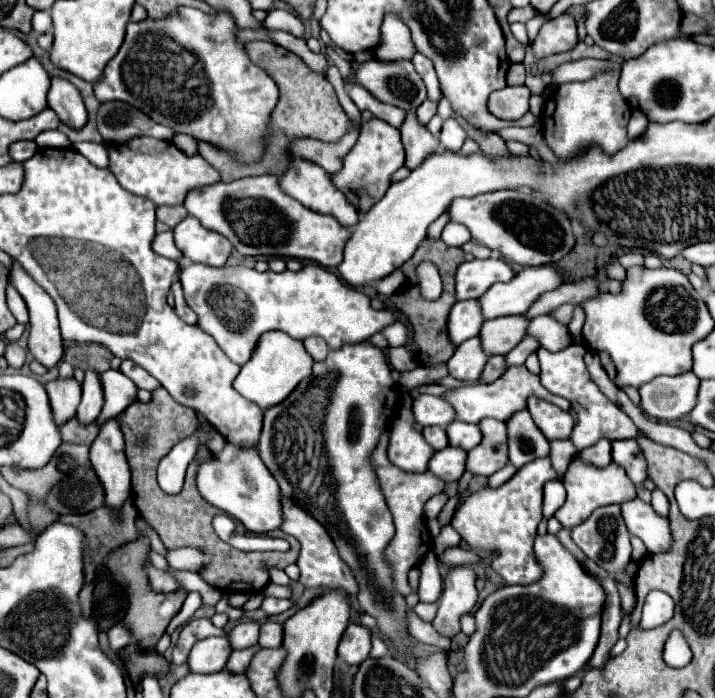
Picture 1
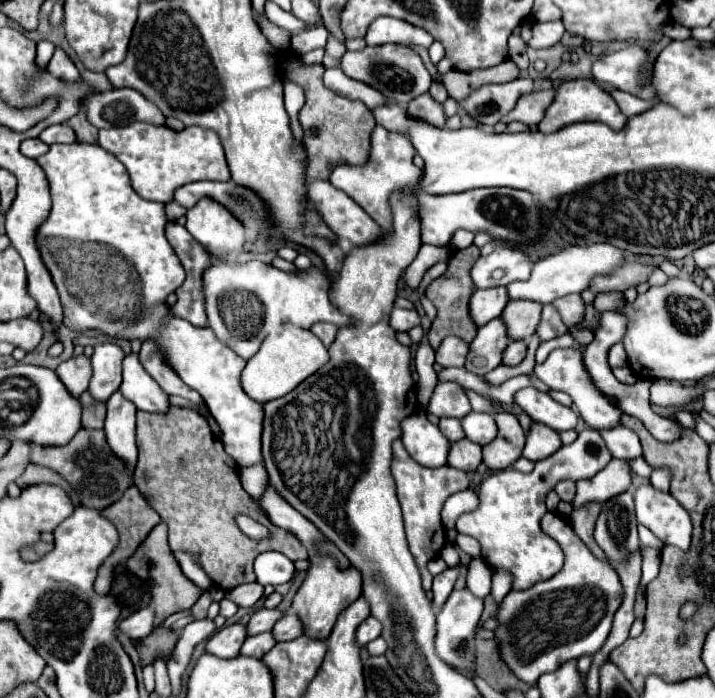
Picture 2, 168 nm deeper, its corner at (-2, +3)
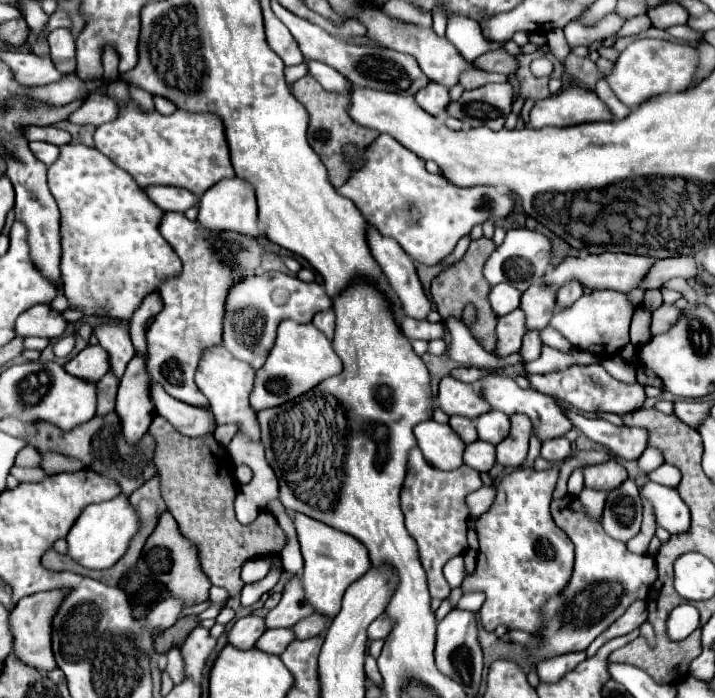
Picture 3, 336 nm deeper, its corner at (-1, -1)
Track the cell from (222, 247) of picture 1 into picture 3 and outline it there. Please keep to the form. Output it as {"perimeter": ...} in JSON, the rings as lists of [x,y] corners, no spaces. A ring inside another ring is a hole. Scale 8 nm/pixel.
{"perimeter":[[[239,176],[217,182],[213,188],[209,188],[201,196],[197,220],[209,230],[239,230],[241,234],[257,236],[259,234],[257,232],[257,202],[255,202],[253,186]],[[223,218],[225,218],[225,224],[223,224]]]}

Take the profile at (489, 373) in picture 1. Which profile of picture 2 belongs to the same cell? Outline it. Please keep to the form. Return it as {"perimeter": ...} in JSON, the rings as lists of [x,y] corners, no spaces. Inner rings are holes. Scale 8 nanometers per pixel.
{"perimeter":[[[510,342],[504,350],[502,364],[506,366],[518,366],[526,356],[526,344],[524,342]]]}

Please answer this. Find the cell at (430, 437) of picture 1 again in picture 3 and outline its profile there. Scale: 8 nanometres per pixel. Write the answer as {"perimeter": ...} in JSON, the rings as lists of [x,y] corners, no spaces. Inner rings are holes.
{"perimeter":[[[451,416],[449,426],[453,426],[453,430],[457,430],[457,434],[461,434],[461,438],[465,438],[467,444],[477,440],[477,428],[475,428],[473,420],[469,420],[465,416]]]}

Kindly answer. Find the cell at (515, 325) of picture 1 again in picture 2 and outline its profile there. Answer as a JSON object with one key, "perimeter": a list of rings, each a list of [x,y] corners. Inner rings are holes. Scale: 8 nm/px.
{"perimeter":[[[508,302],[500,314],[510,340],[528,340],[540,322],[542,306],[538,302]]]}

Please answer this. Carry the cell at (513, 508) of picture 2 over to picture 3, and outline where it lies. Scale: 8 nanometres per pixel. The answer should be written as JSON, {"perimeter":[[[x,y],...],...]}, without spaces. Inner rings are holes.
{"perimeter":[[[521,468],[511,472],[497,484],[493,506],[477,522],[477,566],[475,572],[463,580],[461,590],[463,594],[485,594],[485,602],[479,610],[479,622],[487,632],[493,632],[497,626],[505,626],[507,630],[537,634],[543,628],[541,610],[545,602],[551,596],[561,594],[571,580],[575,546],[549,514],[557,476],[559,468],[543,472]]]}

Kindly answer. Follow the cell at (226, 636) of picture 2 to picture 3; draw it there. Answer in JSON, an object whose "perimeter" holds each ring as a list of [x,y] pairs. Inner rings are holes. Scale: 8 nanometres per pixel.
{"perimeter":[[[245,616],[237,620],[235,626],[229,630],[229,644],[235,644],[241,650],[249,650],[255,646],[265,630],[265,620],[261,616]]]}

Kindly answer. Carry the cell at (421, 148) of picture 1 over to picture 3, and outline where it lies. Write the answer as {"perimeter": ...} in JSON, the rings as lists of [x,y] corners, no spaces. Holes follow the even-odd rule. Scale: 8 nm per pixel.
{"perimeter":[[[429,82],[423,90],[419,90],[415,94],[415,100],[419,106],[423,106],[425,112],[433,114],[433,116],[443,116],[445,114],[445,106],[449,104],[449,90],[437,82]]]}

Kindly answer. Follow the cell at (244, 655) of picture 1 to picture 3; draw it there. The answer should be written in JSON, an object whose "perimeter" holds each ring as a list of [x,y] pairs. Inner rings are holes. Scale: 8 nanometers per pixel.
{"perimeter":[[[275,628],[275,630],[267,630],[257,640],[255,648],[267,650],[269,654],[281,654],[281,650],[285,650],[293,640],[295,640],[295,634],[291,628]]]}

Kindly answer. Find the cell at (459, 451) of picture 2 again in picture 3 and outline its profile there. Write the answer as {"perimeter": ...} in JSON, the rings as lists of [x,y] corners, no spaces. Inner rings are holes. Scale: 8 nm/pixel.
{"perimeter":[[[483,440],[467,444],[465,464],[473,466],[479,472],[489,472],[495,464],[495,444],[489,444],[489,442],[483,442]]]}

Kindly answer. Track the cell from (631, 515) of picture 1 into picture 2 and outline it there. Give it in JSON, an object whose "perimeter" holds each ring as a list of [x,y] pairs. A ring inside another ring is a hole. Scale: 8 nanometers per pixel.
{"perimeter":[[[650,484],[634,490],[638,524],[646,526],[662,544],[688,551],[692,522],[686,510],[668,492],[652,490]]]}

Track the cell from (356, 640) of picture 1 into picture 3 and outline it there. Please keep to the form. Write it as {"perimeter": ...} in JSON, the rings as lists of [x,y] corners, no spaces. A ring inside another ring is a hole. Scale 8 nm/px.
{"perimeter":[[[381,614],[379,618],[375,618],[371,624],[369,624],[369,640],[377,640],[377,638],[387,638],[389,632],[393,630],[393,620],[387,616],[387,614]]]}

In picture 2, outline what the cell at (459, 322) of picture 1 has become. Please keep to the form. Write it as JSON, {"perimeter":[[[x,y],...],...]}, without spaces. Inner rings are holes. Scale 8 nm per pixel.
{"perimeter":[[[490,288],[490,290],[476,290],[470,298],[470,318],[480,328],[488,324],[490,320],[498,318],[498,314],[504,310],[508,298],[506,288]]]}

